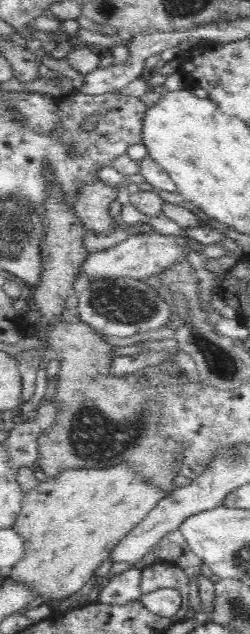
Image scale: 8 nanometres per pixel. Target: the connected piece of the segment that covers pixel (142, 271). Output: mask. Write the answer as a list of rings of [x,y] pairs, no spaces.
[[[144,233],[104,251],[89,254],[81,269],[81,276],[83,282],[90,279],[91,276],[151,277],[155,279],[157,275],[175,269],[177,265],[188,263],[189,255],[199,249],[200,244],[186,235]]]

